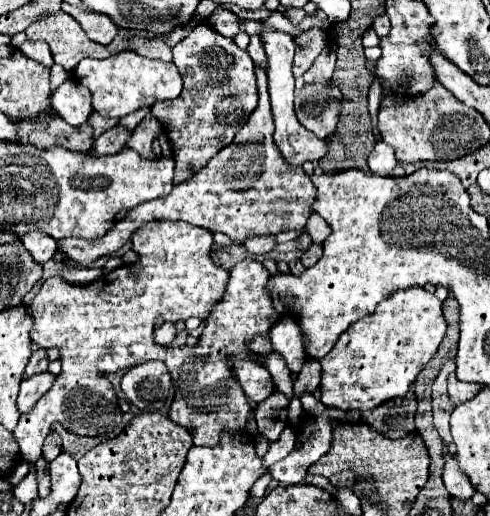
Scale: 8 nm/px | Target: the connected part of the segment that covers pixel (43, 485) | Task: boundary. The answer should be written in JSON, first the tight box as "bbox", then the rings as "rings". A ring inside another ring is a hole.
{"bbox":[35,460,49,496],"rings":[[[39,460],[35,464],[37,468],[37,483],[38,483],[38,496],[47,496],[49,494],[49,470],[47,470],[47,462],[45,460]]]}

